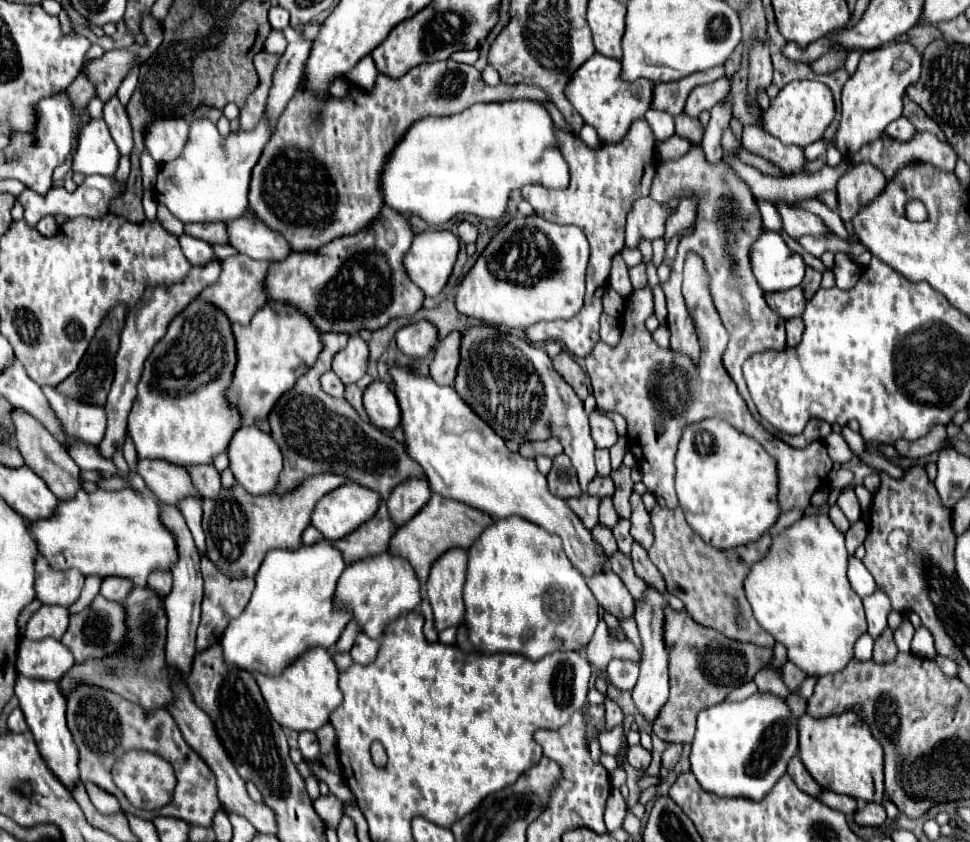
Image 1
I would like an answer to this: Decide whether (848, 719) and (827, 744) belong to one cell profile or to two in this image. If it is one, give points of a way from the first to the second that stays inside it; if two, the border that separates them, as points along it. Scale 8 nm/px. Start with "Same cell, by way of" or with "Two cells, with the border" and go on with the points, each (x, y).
Same cell, by way of (838, 732)

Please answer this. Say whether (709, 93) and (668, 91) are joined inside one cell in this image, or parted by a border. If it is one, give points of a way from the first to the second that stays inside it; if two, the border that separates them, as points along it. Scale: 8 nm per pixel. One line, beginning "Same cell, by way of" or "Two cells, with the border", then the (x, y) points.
Two cells, with the border (684, 111), (687, 98), (693, 91), (693, 88), (703, 84), (710, 84), (716, 79), (725, 77)

